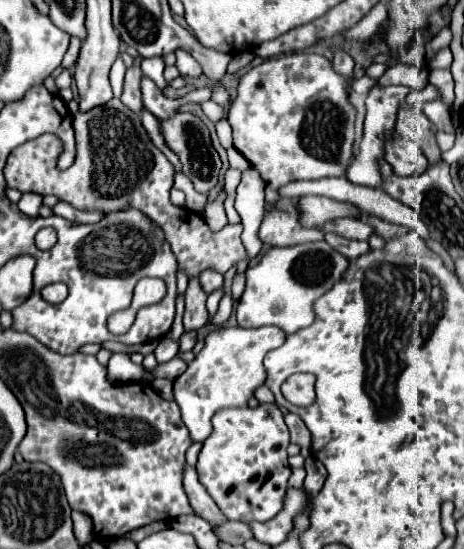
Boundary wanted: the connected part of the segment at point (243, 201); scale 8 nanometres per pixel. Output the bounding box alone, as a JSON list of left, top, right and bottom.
[235,168,265,260]

